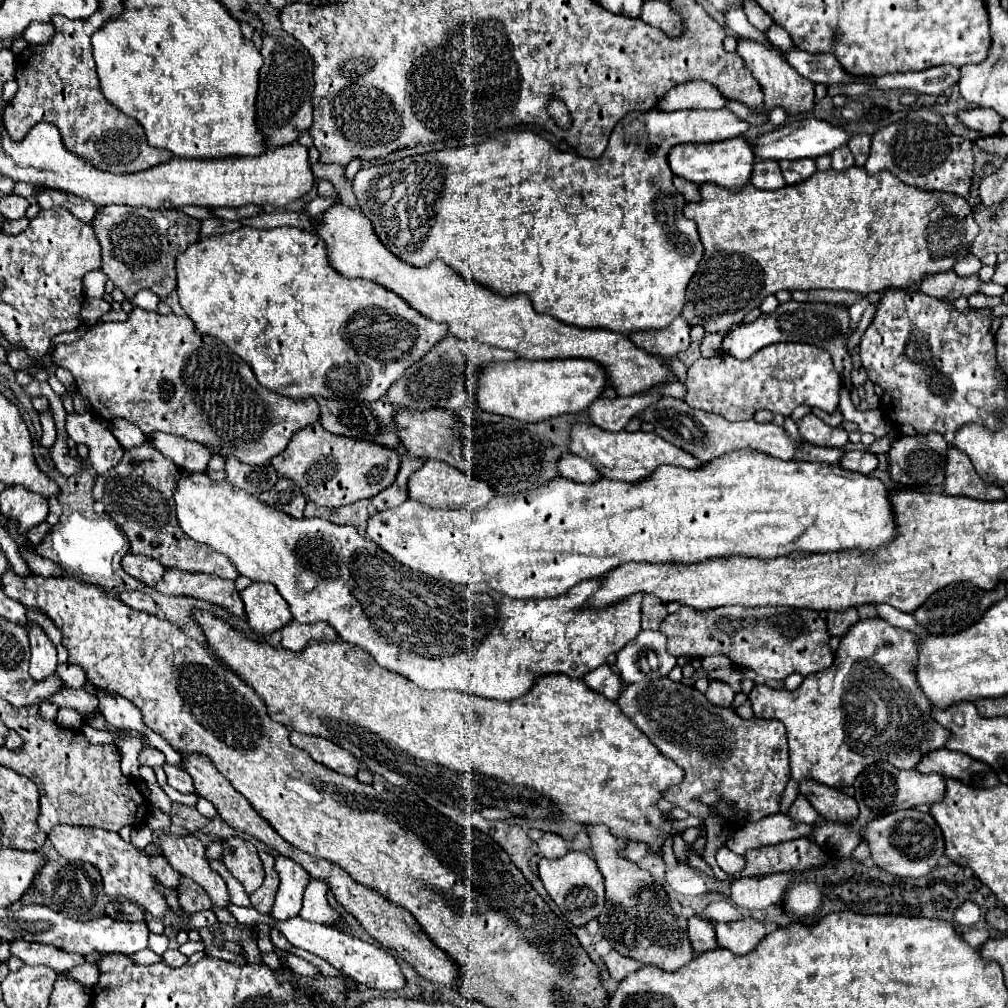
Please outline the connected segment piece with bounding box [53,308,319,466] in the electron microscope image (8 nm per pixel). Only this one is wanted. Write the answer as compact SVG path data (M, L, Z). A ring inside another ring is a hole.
M135 308L125 322L95 324L77 342L57 346L53 360L55 366L67 368L73 374L79 394L89 400L97 418L107 422L123 418L135 424L145 438L153 432L183 436L191 442L205 444L211 448L211 454L237 458L245 464L261 466L269 462L285 450L297 430L315 424L319 416L313 398L293 402L291 398L261 386L247 362L229 352L221 340L197 334L193 320L187 316L161 316L157 312Z

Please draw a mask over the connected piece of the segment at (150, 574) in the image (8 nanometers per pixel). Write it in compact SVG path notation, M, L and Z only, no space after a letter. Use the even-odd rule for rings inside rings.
M127 554L123 558L123 570L133 576L135 580L147 584L147 586L155 586L163 572L165 572L165 566L161 566L157 560L151 560L147 556L141 556L141 554Z

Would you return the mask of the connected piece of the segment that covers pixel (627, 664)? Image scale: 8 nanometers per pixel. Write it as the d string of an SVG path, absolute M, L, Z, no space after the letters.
M641 630L635 640L617 652L615 666L621 670L625 684L655 680L669 674L675 658L665 650L665 634L659 630Z

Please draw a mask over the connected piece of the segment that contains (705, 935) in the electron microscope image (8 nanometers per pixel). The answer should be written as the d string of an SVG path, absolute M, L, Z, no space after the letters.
M691 916L689 918L689 940L693 944L693 950L697 954L709 952L717 948L717 940L715 940L715 924L707 918L701 916Z

